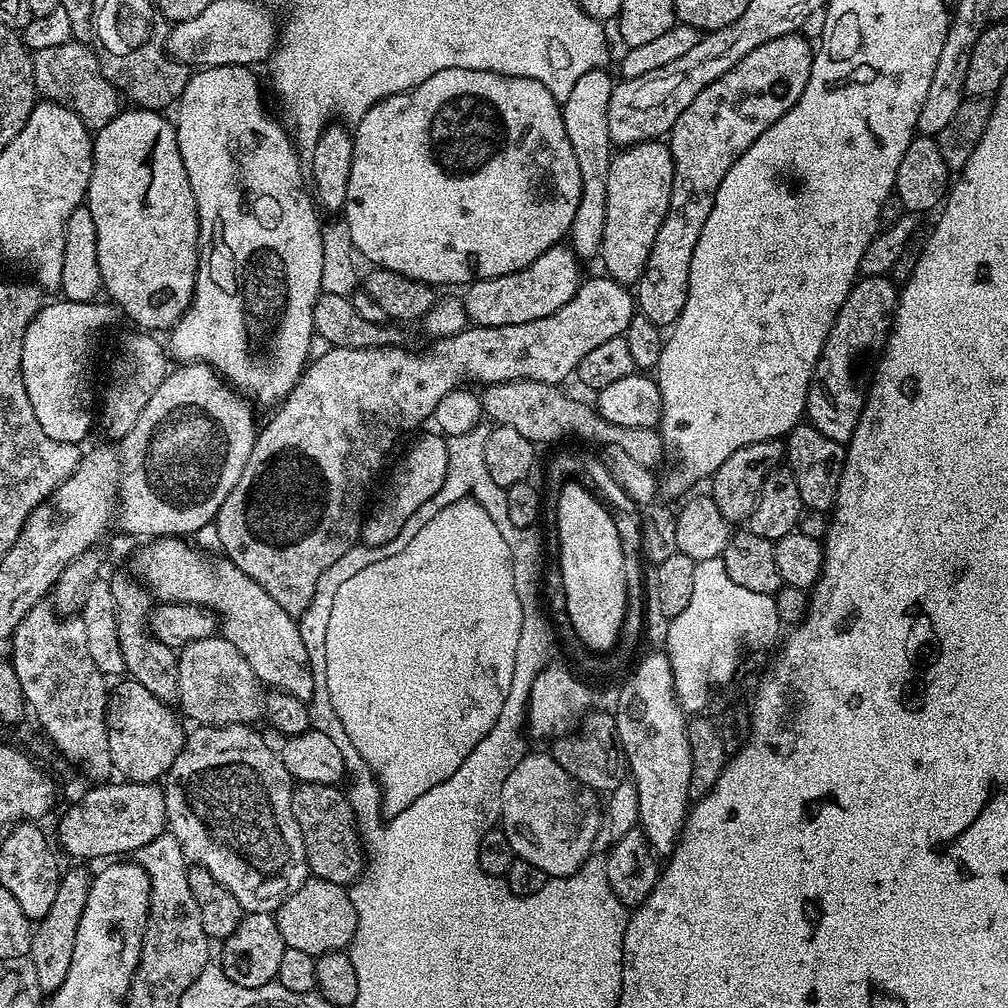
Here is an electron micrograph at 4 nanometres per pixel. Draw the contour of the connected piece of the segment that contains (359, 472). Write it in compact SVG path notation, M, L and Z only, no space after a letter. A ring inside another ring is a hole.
M604 274L599 275L593 280L585 279L574 294L574 298L570 298L570 302L566 302L566 306L562 306L562 310L558 310L546 318L538 318L534 322L522 322L514 326L486 326L485 328L469 326L453 336L439 337L433 343L436 345L426 349L425 352L407 352L404 346L385 346L382 348L329 347L324 350L328 352L322 353L317 360L315 357L305 367L292 393L273 411L277 412L273 414L272 421L265 428L263 425L257 431L254 450L250 450L246 470L242 470L242 478L238 478L234 490L230 490L226 502L222 502L222 506L218 510L214 527L220 539L219 547L224 548L223 555L238 565L246 574L250 574L250 578L254 578L254 582L258 582L258 586L262 586L262 590L266 590L266 594L270 594L270 598L274 598L274 602L278 602L278 606L282 606L282 610L286 610L286 614L300 617L306 610L306 606L310 606L310 598L314 598L314 586L318 586L318 578L322 578L322 573L329 566L334 566L334 562L338 562L338 558L342 558L342 554L346 554L346 550L356 547L360 538L360 529L364 527L364 503L368 500L368 487L371 486L372 479L379 474L380 467L383 466L384 459L388 456L388 451L395 446L396 439L403 432L412 432L419 424L424 424L427 420L429 423L435 417L438 402L442 402L442 398L446 398L446 394L455 392L461 386L467 385L464 384L467 380L481 380L481 385L484 386L501 384L511 380L533 380L534 382L559 385L564 382L560 380L566 379L568 375L571 377L575 373L577 366L582 362L582 358L586 358L586 354L590 354L590 350L596 349L598 345L608 341L609 338L623 336L625 330L630 326L630 318L637 315L638 312L633 293L625 285L619 284L617 280L609 280Z

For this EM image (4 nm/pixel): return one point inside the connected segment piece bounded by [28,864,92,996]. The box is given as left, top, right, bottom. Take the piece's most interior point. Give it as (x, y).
(52, 944)

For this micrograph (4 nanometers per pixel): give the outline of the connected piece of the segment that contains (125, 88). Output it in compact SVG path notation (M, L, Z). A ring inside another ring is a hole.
M144 48L144 52L112 52L103 50L102 67L108 73L117 92L129 105L140 110L168 110L179 101L186 90L189 65L180 64L165 48Z

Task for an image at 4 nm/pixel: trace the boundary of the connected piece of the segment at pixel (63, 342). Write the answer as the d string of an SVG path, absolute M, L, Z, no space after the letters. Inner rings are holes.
M57 298L56 301L45 303L28 324L22 342L22 378L26 386L26 394L30 398L30 406L34 406L34 418L38 418L38 426L50 434L58 442L79 445L94 428L94 396L88 389L88 339L96 336L107 324L112 324L118 312L111 303L74 302Z

